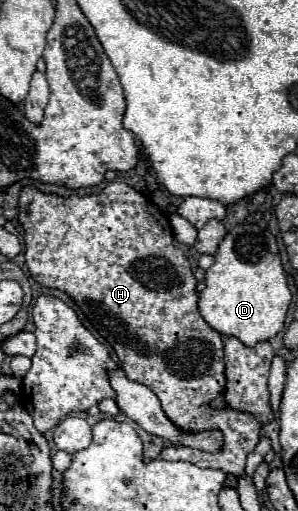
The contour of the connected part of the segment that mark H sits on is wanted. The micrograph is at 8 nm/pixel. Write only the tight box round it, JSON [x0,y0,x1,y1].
[18,181,260,477]

